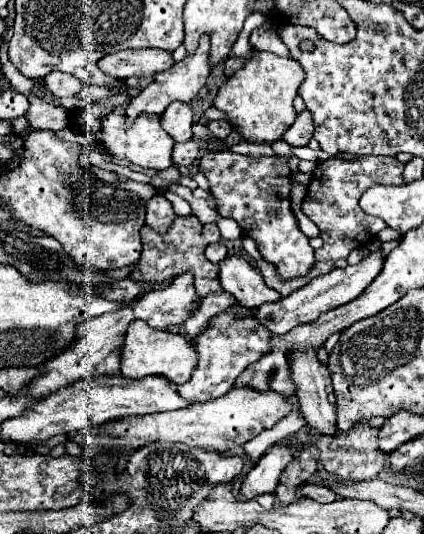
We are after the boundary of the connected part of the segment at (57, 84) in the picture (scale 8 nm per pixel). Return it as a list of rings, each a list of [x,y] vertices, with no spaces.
[[[50,72],[44,76],[44,88],[54,98],[66,98],[66,96],[74,96],[82,88],[82,84],[74,76],[68,76],[64,72]]]

